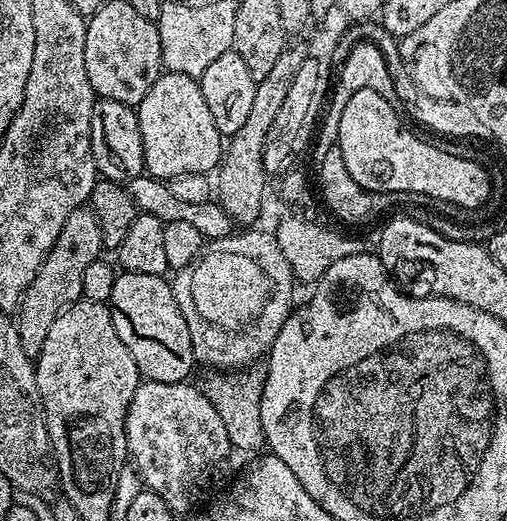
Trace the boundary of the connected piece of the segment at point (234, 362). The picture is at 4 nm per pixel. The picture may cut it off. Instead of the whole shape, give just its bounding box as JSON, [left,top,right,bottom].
[170,233,296,370]

